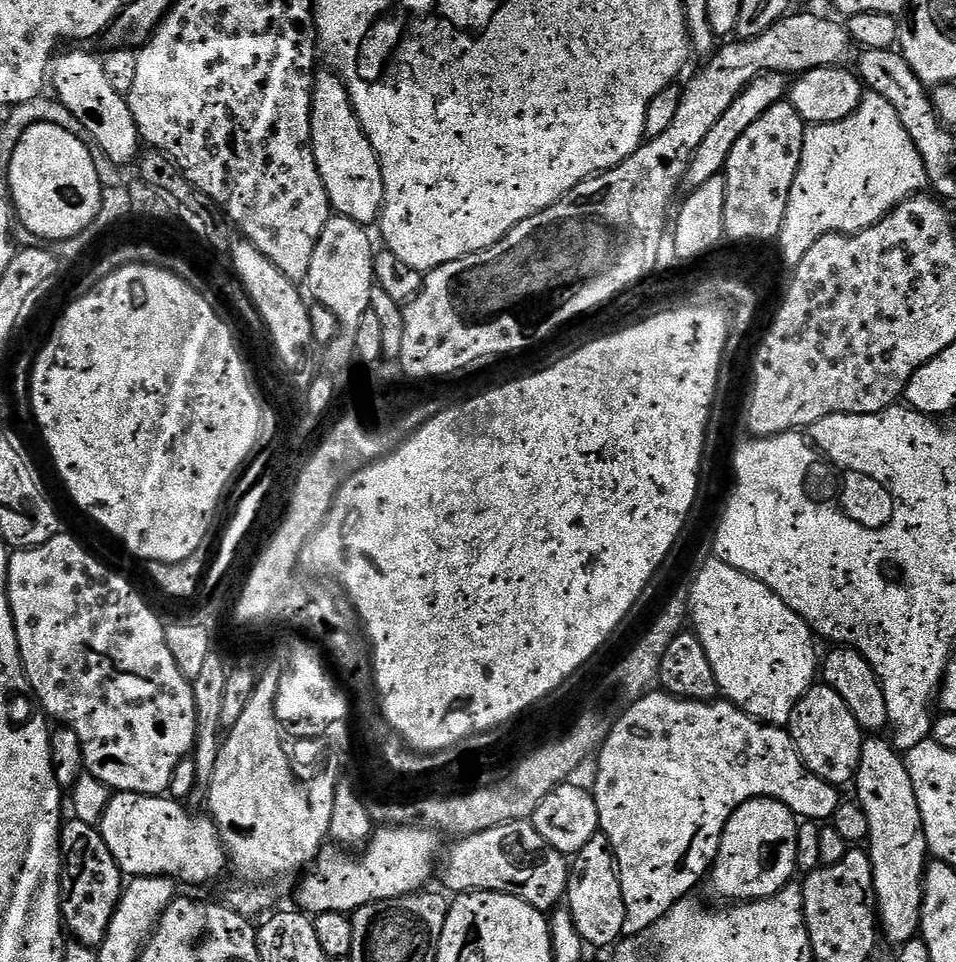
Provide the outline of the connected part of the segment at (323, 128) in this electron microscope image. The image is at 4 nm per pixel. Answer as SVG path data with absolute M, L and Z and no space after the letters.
M335 74L317 75L312 86L312 153L337 216L372 226L384 211L384 179L374 146L366 138L352 109L343 80Z

